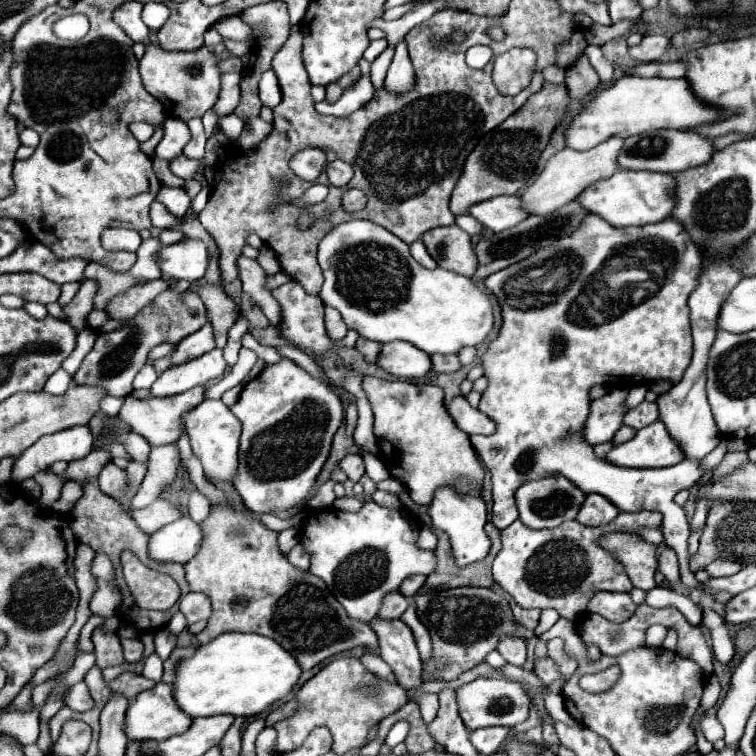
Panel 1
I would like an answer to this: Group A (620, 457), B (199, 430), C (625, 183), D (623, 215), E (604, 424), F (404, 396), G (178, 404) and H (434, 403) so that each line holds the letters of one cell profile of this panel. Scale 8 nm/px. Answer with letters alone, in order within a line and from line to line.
A
B
C D
E
F H
G

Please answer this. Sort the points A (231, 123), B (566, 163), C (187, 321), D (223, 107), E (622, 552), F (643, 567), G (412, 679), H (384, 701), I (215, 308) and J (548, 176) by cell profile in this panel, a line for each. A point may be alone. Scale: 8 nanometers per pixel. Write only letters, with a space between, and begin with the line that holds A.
A
B J
C
D
E F
G
H
I

